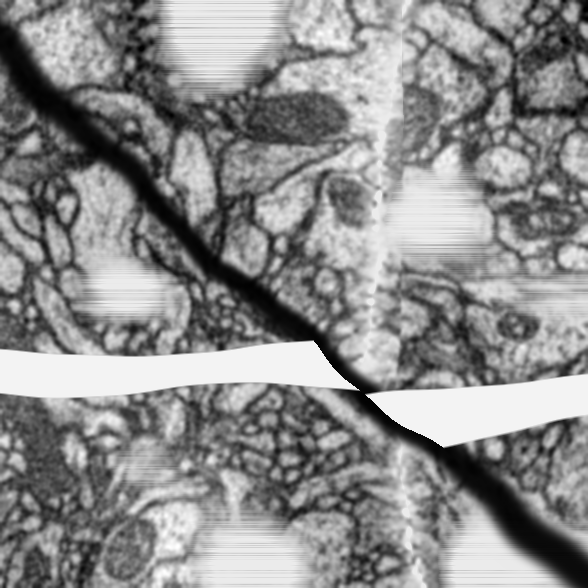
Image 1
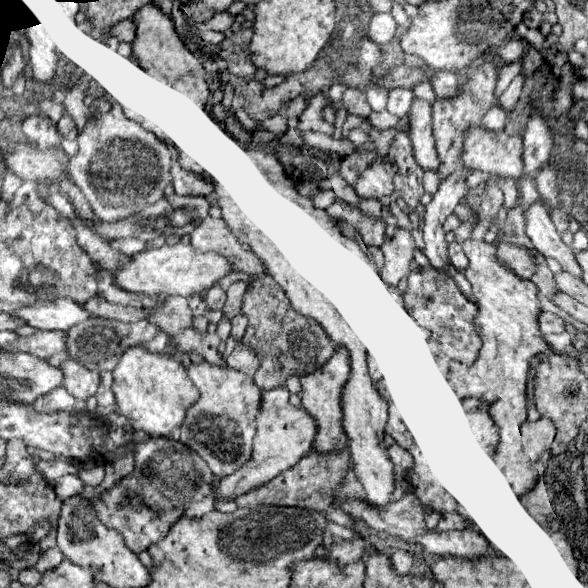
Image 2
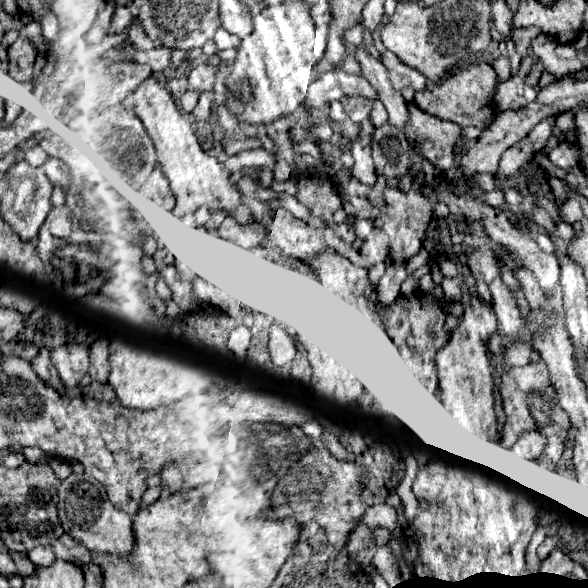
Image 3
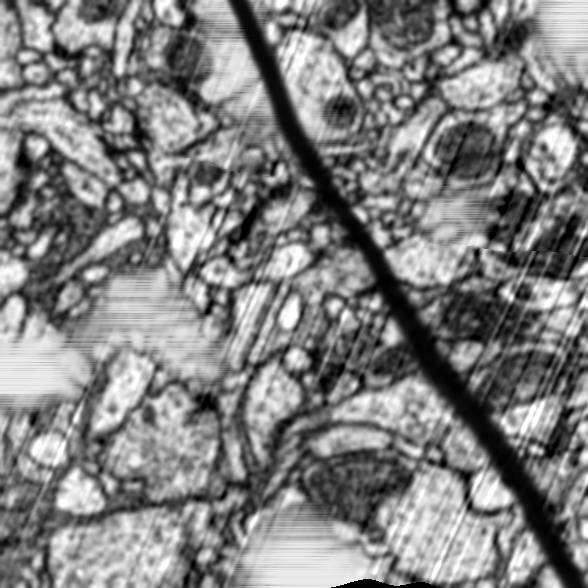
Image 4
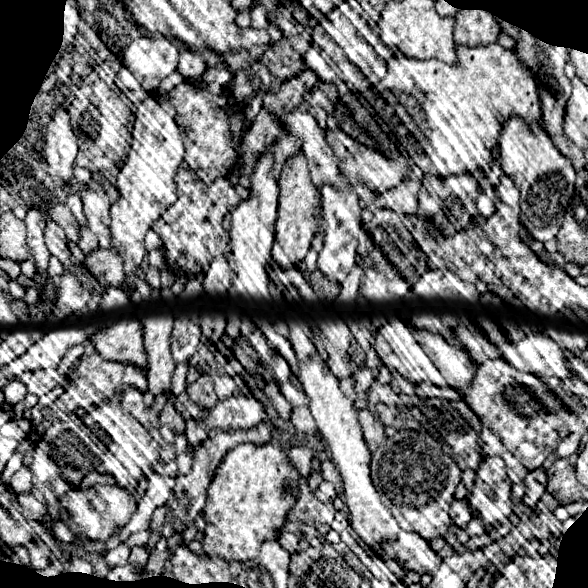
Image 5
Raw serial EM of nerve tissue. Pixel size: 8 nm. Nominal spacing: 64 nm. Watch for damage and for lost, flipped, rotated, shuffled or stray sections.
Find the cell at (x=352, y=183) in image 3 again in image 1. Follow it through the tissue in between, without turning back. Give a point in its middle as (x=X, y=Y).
(x=236, y=391)

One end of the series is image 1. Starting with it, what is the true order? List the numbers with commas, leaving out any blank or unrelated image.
1, 2, 5, 3, 4

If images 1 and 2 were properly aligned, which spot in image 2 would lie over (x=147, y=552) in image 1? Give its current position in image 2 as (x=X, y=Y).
(x=470, y=11)

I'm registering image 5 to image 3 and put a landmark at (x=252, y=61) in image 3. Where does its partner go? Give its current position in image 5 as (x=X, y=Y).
(x=273, y=511)

